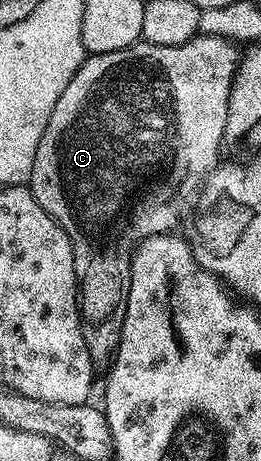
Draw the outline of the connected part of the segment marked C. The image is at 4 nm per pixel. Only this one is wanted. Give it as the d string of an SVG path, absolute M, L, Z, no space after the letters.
M200 33L188 39L183 45L155 45L138 41L127 49L119 49L115 53L99 53L89 55L81 63L81 68L67 81L67 89L55 101L55 109L51 109L51 117L47 117L47 129L43 129L43 137L39 137L39 149L35 149L35 165L31 165L28 188L33 192L35 201L43 205L43 209L67 233L73 250L75 261L75 277L79 292L79 310L83 337L94 361L108 360L116 351L123 333L123 317L127 317L127 297L131 289L131 269L133 259L141 244L156 235L168 235L178 230L181 218L188 213L205 178L213 171L217 157L223 152L225 130L227 129L227 113L231 97L233 79L237 76L238 66L243 55L238 44L231 39L219 35L202 35Z

